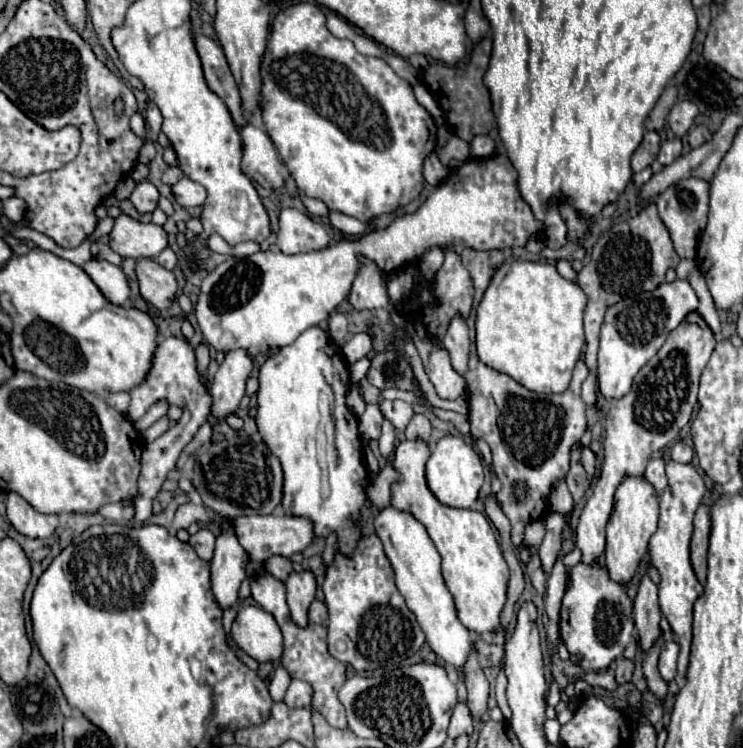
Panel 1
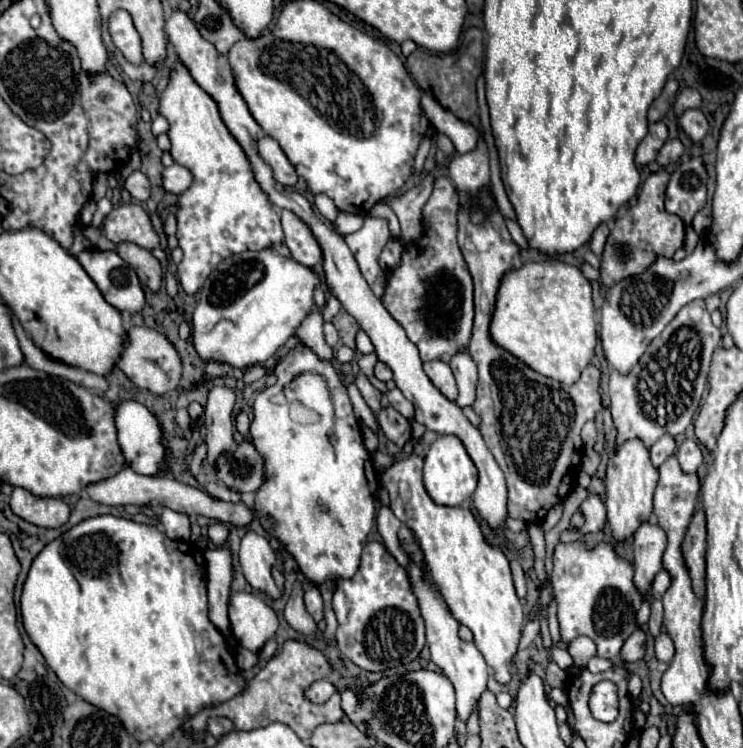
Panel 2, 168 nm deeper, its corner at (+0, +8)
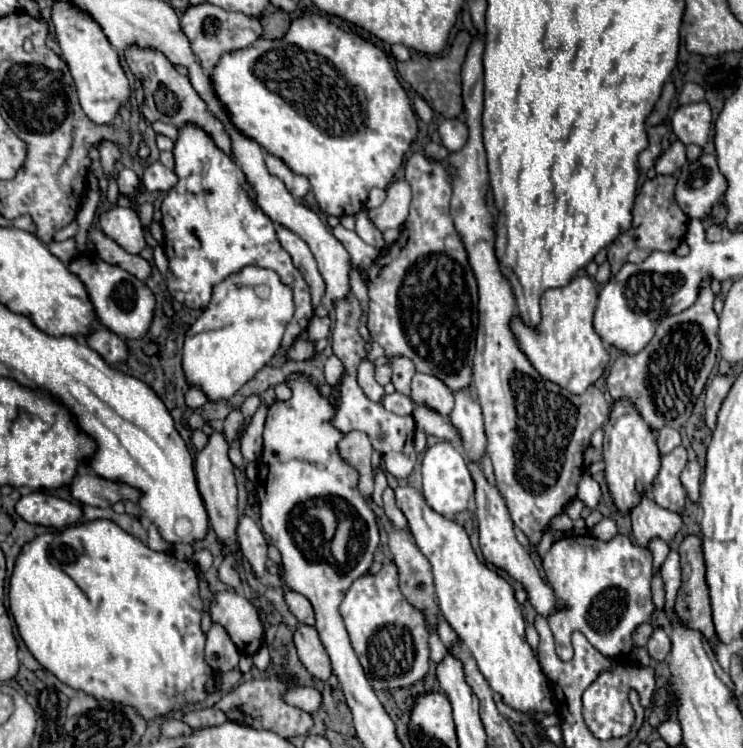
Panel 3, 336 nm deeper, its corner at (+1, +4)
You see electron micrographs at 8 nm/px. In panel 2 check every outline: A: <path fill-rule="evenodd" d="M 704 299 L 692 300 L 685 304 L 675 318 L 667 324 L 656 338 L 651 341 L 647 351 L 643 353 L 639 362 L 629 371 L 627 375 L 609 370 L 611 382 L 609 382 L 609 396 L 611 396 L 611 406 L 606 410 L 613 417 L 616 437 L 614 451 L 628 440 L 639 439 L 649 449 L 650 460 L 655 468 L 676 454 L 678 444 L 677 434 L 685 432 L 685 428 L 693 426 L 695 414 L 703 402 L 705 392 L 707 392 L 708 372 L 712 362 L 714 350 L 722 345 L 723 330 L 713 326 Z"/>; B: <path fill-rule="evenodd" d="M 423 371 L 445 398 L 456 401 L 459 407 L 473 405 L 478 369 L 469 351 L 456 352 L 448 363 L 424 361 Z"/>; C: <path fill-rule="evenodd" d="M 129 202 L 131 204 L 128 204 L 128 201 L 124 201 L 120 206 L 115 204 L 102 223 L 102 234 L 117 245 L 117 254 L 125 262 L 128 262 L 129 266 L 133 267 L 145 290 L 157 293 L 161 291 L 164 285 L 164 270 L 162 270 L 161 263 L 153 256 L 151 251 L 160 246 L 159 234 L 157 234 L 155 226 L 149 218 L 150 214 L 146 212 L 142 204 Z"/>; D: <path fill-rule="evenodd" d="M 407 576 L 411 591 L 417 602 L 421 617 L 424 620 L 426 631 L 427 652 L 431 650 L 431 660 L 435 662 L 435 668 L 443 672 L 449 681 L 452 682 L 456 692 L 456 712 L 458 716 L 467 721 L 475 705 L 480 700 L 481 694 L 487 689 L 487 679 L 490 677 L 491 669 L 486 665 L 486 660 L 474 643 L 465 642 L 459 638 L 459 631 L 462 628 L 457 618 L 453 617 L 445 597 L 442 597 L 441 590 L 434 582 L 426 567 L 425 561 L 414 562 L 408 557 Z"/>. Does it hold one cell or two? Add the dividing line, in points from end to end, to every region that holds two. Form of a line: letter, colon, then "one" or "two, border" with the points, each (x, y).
A: two, border (676, 438), (666, 433), (662, 434), (652, 444), (650, 449)
B: two, border (448, 363), (457, 387), (456, 400)
C: two, border (117, 245), (123, 241), (130, 241), (150, 251)
D: one

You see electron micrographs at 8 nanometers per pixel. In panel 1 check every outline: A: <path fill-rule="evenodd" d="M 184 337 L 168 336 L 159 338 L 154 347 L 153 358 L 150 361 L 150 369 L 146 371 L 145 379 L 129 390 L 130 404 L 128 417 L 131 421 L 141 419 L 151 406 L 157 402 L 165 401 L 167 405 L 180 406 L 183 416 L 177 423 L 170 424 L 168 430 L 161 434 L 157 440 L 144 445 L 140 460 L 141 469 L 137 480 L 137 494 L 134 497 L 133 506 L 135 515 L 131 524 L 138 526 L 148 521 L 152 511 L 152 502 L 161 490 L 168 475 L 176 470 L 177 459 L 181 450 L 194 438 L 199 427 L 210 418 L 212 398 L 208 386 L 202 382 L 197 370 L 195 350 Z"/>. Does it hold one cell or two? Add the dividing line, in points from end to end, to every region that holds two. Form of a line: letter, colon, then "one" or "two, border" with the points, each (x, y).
A: one

